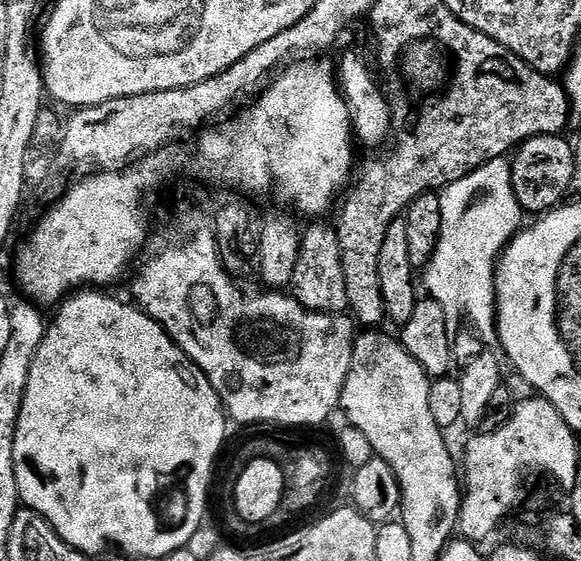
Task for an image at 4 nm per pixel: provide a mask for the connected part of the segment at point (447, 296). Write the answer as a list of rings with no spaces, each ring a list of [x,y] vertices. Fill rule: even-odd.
[[[507,157],[492,159],[490,162],[472,171],[454,185],[457,192],[456,213],[452,216],[452,208],[445,206],[442,210],[442,230],[440,246],[432,256],[422,276],[422,288],[431,299],[436,300],[449,318],[465,316],[478,330],[484,340],[495,341],[498,336],[498,297],[496,294],[496,270],[499,259],[503,255],[509,241],[521,231],[524,222],[524,211],[514,194],[511,161]]]

